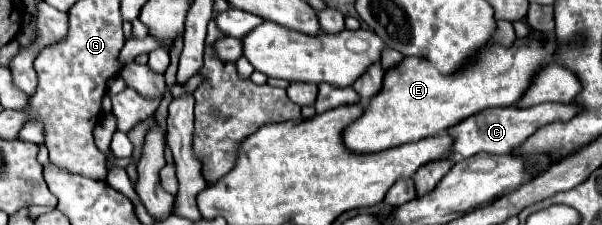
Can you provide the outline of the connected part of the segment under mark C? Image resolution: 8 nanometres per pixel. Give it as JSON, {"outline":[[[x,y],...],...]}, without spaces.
{"outline":[[[541,103],[541,105],[533,105],[533,107],[501,107],[497,109],[485,109],[477,115],[467,117],[465,121],[457,123],[455,127],[449,129],[449,135],[455,137],[455,145],[453,151],[461,157],[471,157],[477,153],[493,153],[493,155],[509,155],[513,153],[517,147],[521,147],[527,137],[531,137],[537,127],[555,123],[555,121],[569,121],[573,119],[577,113],[581,111],[579,105],[575,103]]]}

